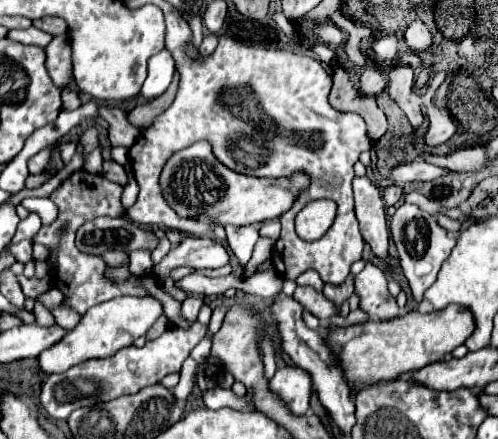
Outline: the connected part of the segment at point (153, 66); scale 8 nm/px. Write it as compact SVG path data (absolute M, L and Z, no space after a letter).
M164 48L148 60L148 78L142 86L142 96L156 98L156 96L164 94L164 90L172 82L172 76L174 76L174 58Z

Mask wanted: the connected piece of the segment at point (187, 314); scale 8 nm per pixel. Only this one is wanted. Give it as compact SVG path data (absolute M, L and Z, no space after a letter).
M188 297L182 303L181 314L184 314L184 318L188 318L190 322L194 322L204 304L204 300L200 297Z

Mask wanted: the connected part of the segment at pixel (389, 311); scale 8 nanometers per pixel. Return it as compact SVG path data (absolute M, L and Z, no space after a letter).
M368 262L356 276L356 292L360 296L360 308L366 310L370 318L392 320L400 316L400 308L386 288L384 272L372 262Z

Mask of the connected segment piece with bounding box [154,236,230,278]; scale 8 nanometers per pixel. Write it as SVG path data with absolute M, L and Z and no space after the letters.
M186 236L180 246L176 246L174 250L168 252L168 256L154 266L154 274L158 278L166 278L170 274L170 270L178 268L178 266L190 266L196 270L202 268L220 268L228 264L228 252L222 246L222 242L218 240L210 240L210 238L192 238Z

